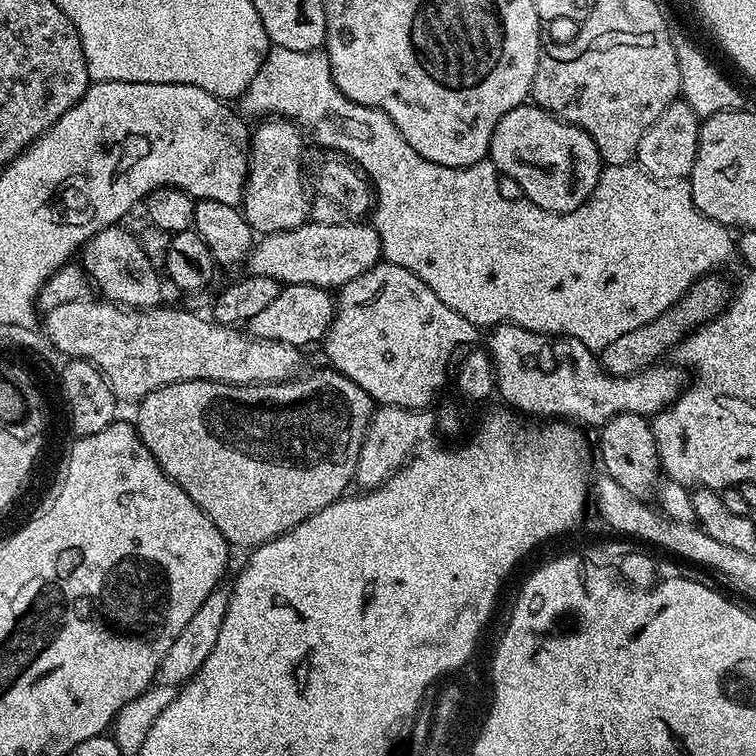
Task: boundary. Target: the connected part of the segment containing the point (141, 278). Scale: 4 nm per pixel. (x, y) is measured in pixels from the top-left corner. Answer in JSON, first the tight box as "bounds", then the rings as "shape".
{"bounds":[82,226,161,308],"shape":[[[124,226],[103,228],[97,236],[88,239],[82,249],[83,256],[82,267],[89,281],[100,287],[99,295],[103,299],[126,308],[154,308],[161,303],[160,276],[139,235],[127,232]]]}

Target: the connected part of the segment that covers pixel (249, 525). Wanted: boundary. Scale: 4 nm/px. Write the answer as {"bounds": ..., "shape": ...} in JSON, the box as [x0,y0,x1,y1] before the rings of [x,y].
{"bounds":[134,380,358,550],"shape":[[[213,380],[178,382],[170,386],[162,386],[150,394],[146,394],[143,400],[135,405],[135,408],[136,417],[134,417],[134,423],[136,425],[136,432],[150,450],[150,454],[154,454],[158,466],[174,483],[182,486],[182,490],[186,490],[188,497],[207,514],[210,522],[214,522],[214,526],[218,526],[221,534],[228,539],[229,545],[235,547],[237,544],[240,548],[251,550],[253,548],[261,548],[266,542],[276,540],[283,532],[288,532],[294,526],[302,523],[306,518],[318,514],[318,510],[322,510],[326,506],[333,504],[334,501],[341,499],[349,491],[348,483],[351,485],[356,478],[358,462],[354,462],[353,466],[352,458],[348,458],[342,464],[334,464],[332,466],[328,462],[310,462],[308,464],[306,458],[294,458],[292,460],[288,454],[278,454],[276,446],[282,446],[282,440],[286,440],[286,438],[280,436],[280,428],[278,428],[280,424],[276,424],[276,420],[274,420],[276,404],[256,404],[256,390],[250,390],[250,384],[223,384],[222,382],[214,382]]]}

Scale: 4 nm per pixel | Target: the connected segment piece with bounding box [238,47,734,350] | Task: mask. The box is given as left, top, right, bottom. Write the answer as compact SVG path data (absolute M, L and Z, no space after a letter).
M273 47L269 51L268 57L262 62L258 74L254 74L244 95L239 97L238 104L245 108L243 111L249 117L252 115L256 116L255 118L264 118L269 114L275 114L277 117L293 121L305 129L308 127L316 135L317 145L335 149L347 157L353 165L358 166L360 172L371 181L375 191L374 214L376 214L376 220L374 219L374 227L380 239L380 251L383 259L387 263L397 264L413 272L422 282L426 282L426 286L430 286L430 290L434 290L434 294L438 294L438 298L442 298L442 302L446 302L446 306L450 306L450 310L462 314L462 318L466 318L471 324L477 326L517 324L526 330L546 332L550 336L573 336L578 338L578 342L582 342L587 348L599 350L610 346L610 342L614 342L614 338L622 338L622 334L626 334L638 326L651 324L666 310L670 310L670 306L679 304L680 299L684 297L685 292L694 281L702 276L715 273L719 269L716 267L726 263L731 258L732 252L734 256L734 236L731 236L733 233L727 227L704 216L696 209L687 183L656 180L653 176L647 176L643 168L635 163L610 164L601 167L600 177L592 196L585 204L578 206L572 212L542 210L542 206L533 204L527 198L522 200L502 198L502 194L498 194L498 182L501 175L496 171L491 159L479 160L477 164L472 164L468 168L447 168L422 158L422 154L418 154L418 150L414 150L414 146L410 146L410 142L406 142L406 138L402 138L398 126L394 126L394 122L387 114L377 108L362 106L358 102L346 98L346 94L342 94L342 90L338 90L338 86L332 81L332 64L327 55L320 50L303 52L302 50Z

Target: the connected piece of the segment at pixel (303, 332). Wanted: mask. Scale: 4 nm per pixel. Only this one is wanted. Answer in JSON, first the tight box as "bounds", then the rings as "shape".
{"bounds":[246,284,336,349],"shape":[[[286,284],[281,287],[278,298],[270,302],[270,306],[258,310],[258,314],[254,314],[254,318],[247,321],[246,328],[257,340],[273,340],[303,349],[304,344],[312,344],[315,340],[316,343],[323,341],[334,317],[336,302],[329,289],[309,284]]]}

